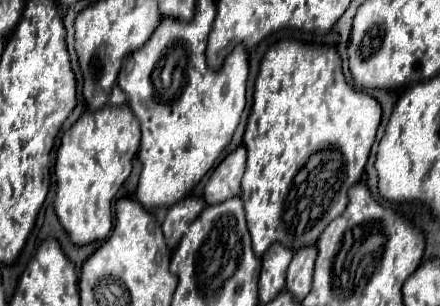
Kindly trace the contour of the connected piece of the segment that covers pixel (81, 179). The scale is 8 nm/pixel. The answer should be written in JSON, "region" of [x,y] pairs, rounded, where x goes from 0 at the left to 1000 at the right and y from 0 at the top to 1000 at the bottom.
{"region":[[[239,343],[225,363],[193,363],[184,389],[143,435],[130,493],[125,696],[157,761],[166,801],[189,807],[230,788],[252,755],[252,657],[298,565],[298,526],[316,487],[316,395],[289,350]]]}

